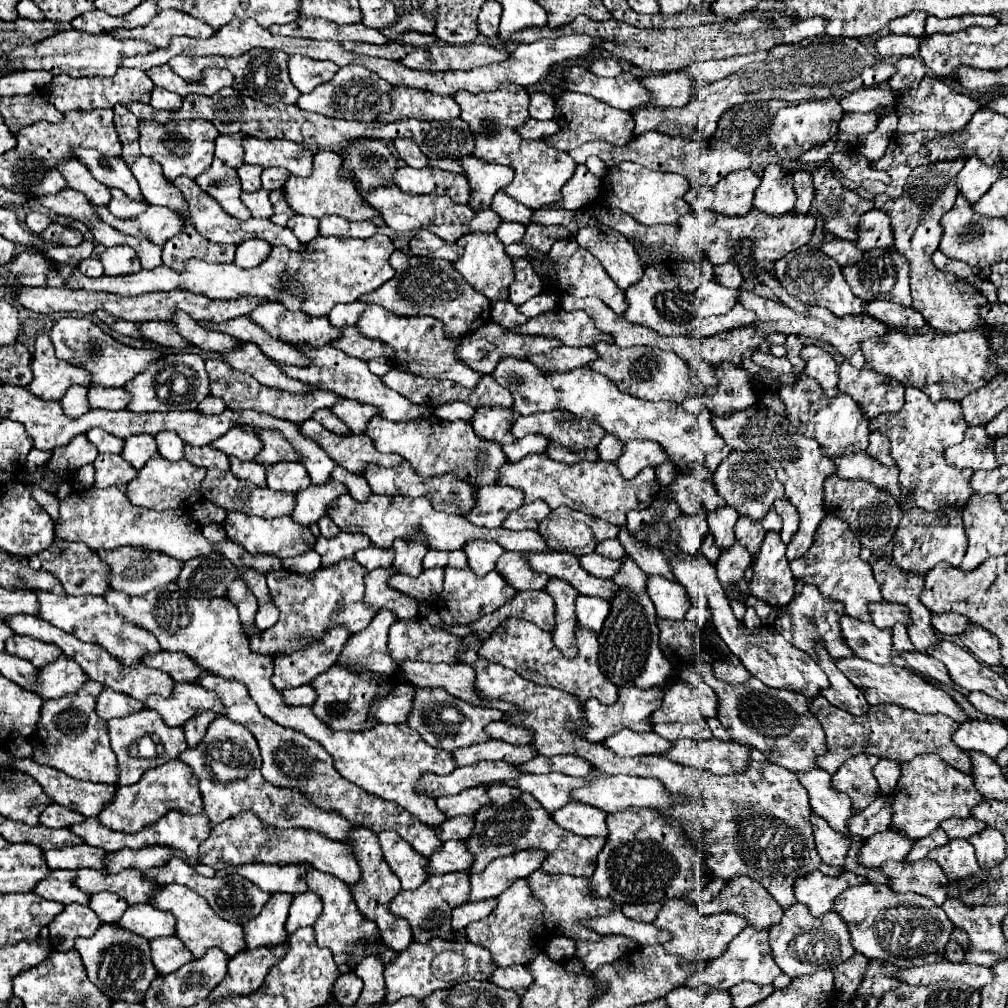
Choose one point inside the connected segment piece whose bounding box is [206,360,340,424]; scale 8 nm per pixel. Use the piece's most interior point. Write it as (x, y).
(240, 392)

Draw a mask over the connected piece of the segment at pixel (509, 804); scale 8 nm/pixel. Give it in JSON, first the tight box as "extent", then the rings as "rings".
{"extent":[466,784,604,878],"rings":[[[496,784],[496,786],[490,786],[488,790],[488,796],[492,800],[492,804],[484,806],[478,814],[476,814],[476,824],[474,824],[474,832],[472,836],[466,840],[466,846],[468,850],[474,854],[474,868],[470,870],[470,874],[474,872],[482,872],[490,860],[498,858],[498,856],[508,856],[508,854],[514,854],[518,850],[526,850],[526,848],[540,848],[540,850],[546,850],[548,852],[548,858],[546,862],[542,864],[542,870],[548,872],[548,874],[572,874],[572,876],[586,876],[590,878],[594,874],[594,868],[596,868],[596,856],[598,852],[602,850],[604,846],[604,838],[586,838],[586,836],[578,836],[578,834],[572,834],[564,828],[560,828],[558,824],[554,824],[554,818],[550,812],[546,812],[542,808],[542,804],[538,800],[534,800],[528,792],[522,792],[520,788],[512,788],[508,784]]]}

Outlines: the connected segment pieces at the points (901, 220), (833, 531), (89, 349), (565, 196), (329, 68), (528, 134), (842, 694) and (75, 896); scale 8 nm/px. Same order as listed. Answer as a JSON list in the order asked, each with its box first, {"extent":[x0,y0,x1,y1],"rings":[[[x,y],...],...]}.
[{"extent":[874,160,986,332],"rings":[[[944,160],[924,166],[916,166],[906,178],[902,196],[890,200],[888,196],[876,196],[874,206],[884,210],[892,220],[894,248],[910,262],[910,290],[912,308],[920,312],[926,324],[936,332],[964,332],[976,330],[984,324],[978,310],[986,304],[986,296],[972,284],[966,284],[950,272],[940,272],[932,264],[932,252],[938,250],[940,242],[940,218],[946,214],[958,196],[956,176],[962,170],[964,160]]]},{"extent":[790,514,882,622],"rings":[[[826,514],[818,524],[818,530],[814,534],[814,544],[810,546],[810,550],[798,560],[794,560],[790,566],[798,582],[814,584],[824,596],[844,602],[846,616],[872,622],[872,618],[868,616],[868,600],[882,600],[882,594],[874,580],[872,566],[860,560],[860,540],[856,540],[854,532],[848,528],[844,520]]]},{"extent":[50,318,166,386],"rings":[[[60,318],[52,332],[50,332],[50,340],[52,346],[56,348],[56,356],[74,364],[74,366],[84,366],[88,368],[88,372],[92,372],[92,386],[100,384],[100,386],[124,386],[128,380],[132,380],[134,376],[138,376],[140,372],[144,372],[154,360],[166,356],[166,352],[162,350],[150,350],[150,348],[130,348],[124,346],[120,342],[116,342],[112,336],[108,336],[106,332],[102,332],[96,324],[92,324],[88,318]]]},{"extent":[546,164,600,210],"rings":[[[578,164],[572,180],[568,180],[568,184],[564,184],[562,188],[560,204],[550,204],[546,208],[548,210],[558,210],[558,208],[578,210],[586,206],[588,202],[596,200],[598,194],[600,194],[600,180],[592,176],[584,164]]]},{"extent":[290,54,338,92],"rings":[[[300,54],[290,56],[290,80],[302,92],[312,92],[316,86],[332,80],[338,66],[326,60],[312,60]]]},{"extent":[516,118,558,140],"rings":[[[532,118],[526,124],[522,124],[520,128],[516,128],[520,138],[524,138],[524,140],[540,140],[544,136],[552,136],[556,130],[558,130],[558,124],[554,120],[540,122],[540,120],[532,120]]]},{"extent":[814,642,870,716],"rings":[[[816,642],[814,652],[818,656],[816,664],[826,672],[826,676],[830,680],[830,686],[826,690],[820,690],[820,696],[824,696],[832,706],[836,706],[840,710],[846,710],[854,716],[866,714],[870,704],[866,702],[864,694],[836,668],[834,658],[828,654],[828,650],[824,648],[822,642]]]},{"extent":[34,870,90,904],"rings":[[[52,870],[42,884],[34,888],[36,894],[44,896],[46,900],[54,900],[60,904],[88,904],[90,894],[82,892],[76,886],[76,872],[74,870]]]}]

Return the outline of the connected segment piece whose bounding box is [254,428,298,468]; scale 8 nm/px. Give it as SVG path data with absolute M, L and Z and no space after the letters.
M254 428L254 432L258 432L260 440L264 442L264 450L256 456L256 462L260 462L264 468L268 468L280 460L298 460L298 454L288 444L288 440L284 440L284 436L280 432L258 430L258 428Z

